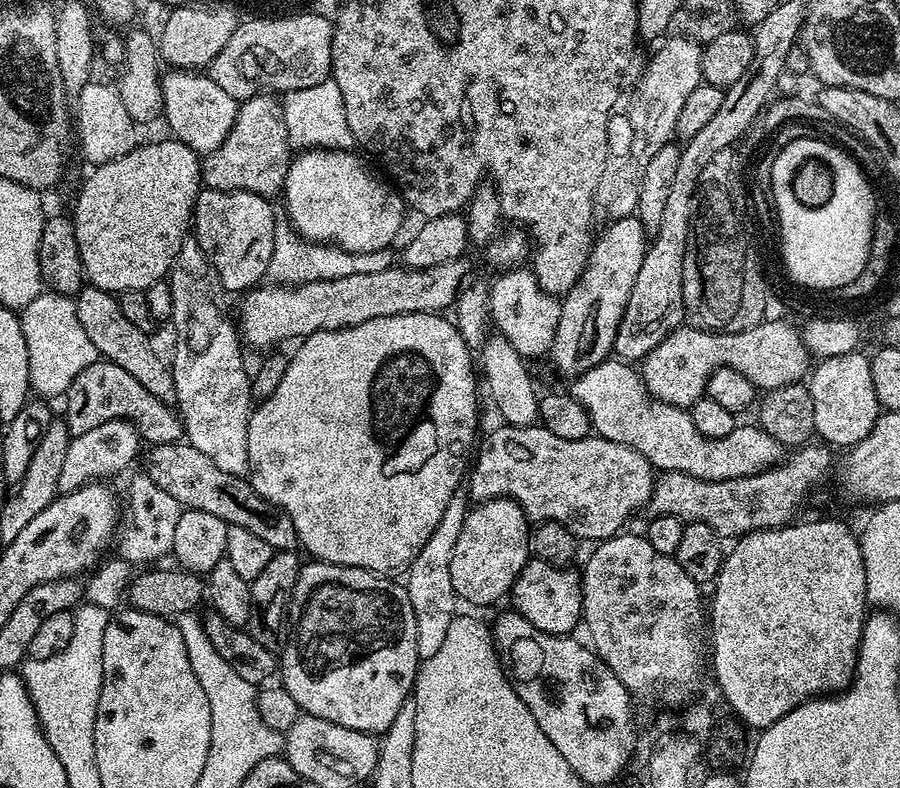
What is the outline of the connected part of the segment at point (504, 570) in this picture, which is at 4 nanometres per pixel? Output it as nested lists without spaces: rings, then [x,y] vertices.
[[[501,498],[486,500],[475,505],[476,509],[464,520],[456,541],[452,544],[452,557],[446,564],[456,595],[464,604],[496,604],[511,593],[518,574],[530,559],[530,521],[513,500]]]

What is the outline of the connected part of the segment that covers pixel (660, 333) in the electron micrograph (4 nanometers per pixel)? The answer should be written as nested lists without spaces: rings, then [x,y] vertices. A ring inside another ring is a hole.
[[[650,256],[642,258],[642,270],[638,270],[638,279],[634,282],[634,290],[630,290],[630,302],[626,302],[616,335],[614,352],[620,360],[640,362],[672,331],[685,323],[683,269],[684,263],[680,260],[650,260]]]

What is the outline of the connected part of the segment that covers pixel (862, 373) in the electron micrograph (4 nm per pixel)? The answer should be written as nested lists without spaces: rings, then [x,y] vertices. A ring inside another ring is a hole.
[[[857,350],[845,356],[835,356],[819,361],[811,369],[807,381],[808,392],[814,402],[814,422],[817,429],[824,430],[829,424],[832,428],[840,428],[848,416],[849,441],[855,442],[866,438],[880,417],[880,400],[876,396],[874,378],[866,371],[866,356]],[[864,360],[864,364],[863,364]]]

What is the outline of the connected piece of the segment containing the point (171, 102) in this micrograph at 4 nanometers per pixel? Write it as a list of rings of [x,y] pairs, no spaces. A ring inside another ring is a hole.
[[[168,70],[161,75],[160,80],[164,103],[162,120],[168,123],[172,131],[169,133],[197,154],[218,150],[218,146],[226,142],[236,122],[238,101],[230,98],[230,94],[226,94],[226,90],[222,90],[222,86],[218,86],[211,75],[196,70]]]

